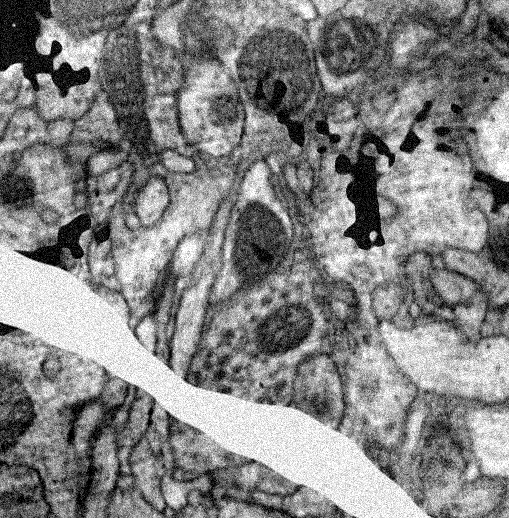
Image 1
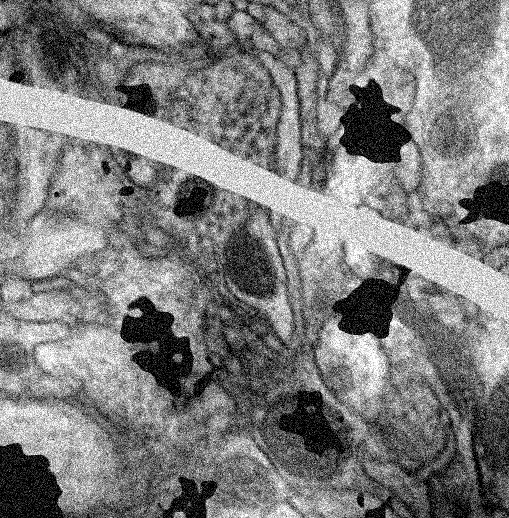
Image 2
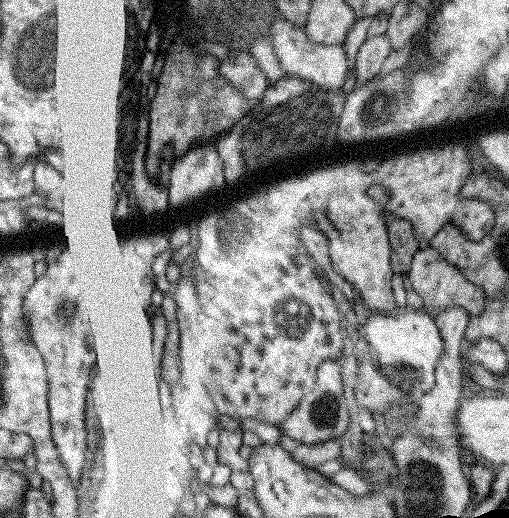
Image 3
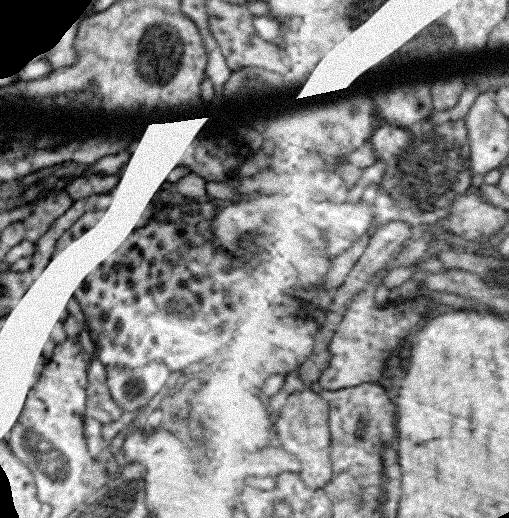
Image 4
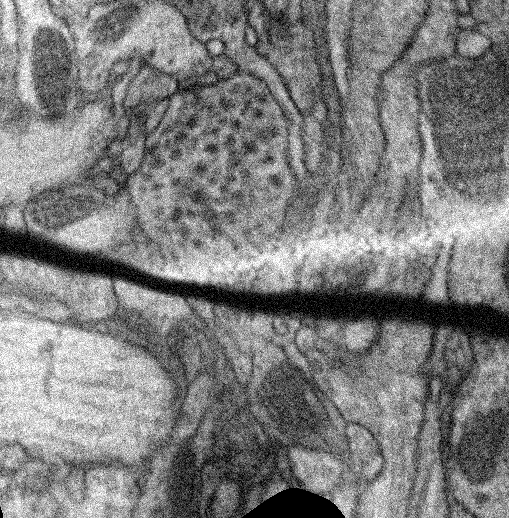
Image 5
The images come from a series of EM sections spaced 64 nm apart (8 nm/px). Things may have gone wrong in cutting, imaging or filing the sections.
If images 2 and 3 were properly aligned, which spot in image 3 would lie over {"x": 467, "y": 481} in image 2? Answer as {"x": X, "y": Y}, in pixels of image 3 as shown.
{"x": 161, "y": 21}

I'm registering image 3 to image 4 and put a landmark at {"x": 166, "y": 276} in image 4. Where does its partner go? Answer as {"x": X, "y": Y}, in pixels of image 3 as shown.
{"x": 258, "y": 312}

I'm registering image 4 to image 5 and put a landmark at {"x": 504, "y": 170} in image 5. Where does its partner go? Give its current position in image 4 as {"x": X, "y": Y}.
{"x": 69, "y": 88}

